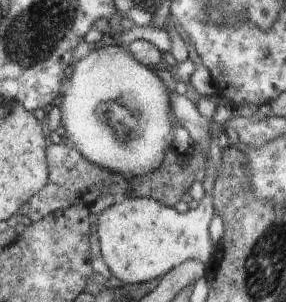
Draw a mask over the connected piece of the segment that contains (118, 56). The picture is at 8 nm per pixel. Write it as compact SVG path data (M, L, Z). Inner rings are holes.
M106 46L92 50L88 57L78 62L70 72L66 85L66 92L58 103L62 111L61 125L68 140L85 160L123 175L124 170L132 174L136 174L136 170L144 170L148 162L152 162L152 171L163 166L167 150L176 146L176 134L172 130L180 125L172 115L171 92L164 86L164 78L160 78L152 66L136 62L124 47ZM119 106L126 106L125 122L108 122L104 116L114 118ZM108 110L112 114L104 114ZM129 110L138 114L138 126L136 130L128 130L128 134L120 134L116 126L128 129L128 123L132 123Z

